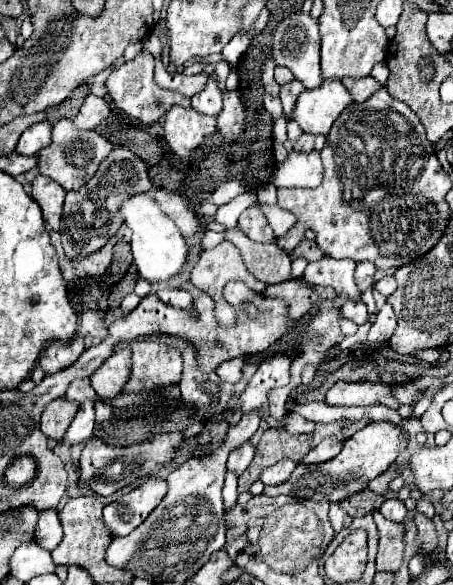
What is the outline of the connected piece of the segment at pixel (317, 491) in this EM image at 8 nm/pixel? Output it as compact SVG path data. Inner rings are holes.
M371 421L369 425L365 425L361 431L357 431L353 437L345 441L337 457L317 463L317 465L299 463L289 481L277 487L265 487L263 493L269 497L289 495L289 497L311 499L311 501L329 501L329 503L343 501L345 497L351 497L353 493L365 491L367 483L379 477L381 473L385 473L405 447L407 447L407 433L401 427L397 427L391 421Z

